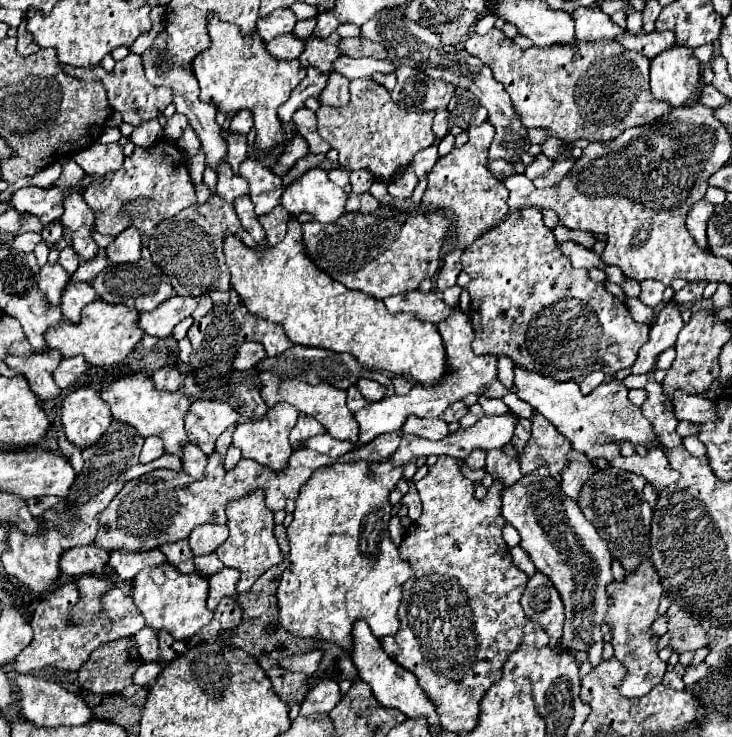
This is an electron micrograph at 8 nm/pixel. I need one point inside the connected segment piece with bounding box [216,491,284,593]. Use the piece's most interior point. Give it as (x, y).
(251, 548)

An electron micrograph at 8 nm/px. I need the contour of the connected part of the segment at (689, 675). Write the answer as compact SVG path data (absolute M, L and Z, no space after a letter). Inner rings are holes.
M700 663L700 665L696 665L696 667L688 667L686 673L684 673L684 677L682 677L684 683L686 683L686 687L698 683L698 681L706 675L706 671L708 671L708 667L706 667L704 663Z

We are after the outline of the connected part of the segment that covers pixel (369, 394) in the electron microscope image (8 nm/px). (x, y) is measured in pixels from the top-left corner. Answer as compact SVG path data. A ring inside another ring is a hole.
M360 379L360 381L356 381L356 385L360 387L360 393L362 393L366 399L370 399L370 401L382 399L382 395L384 395L384 391L386 391L380 383L370 381L370 379Z

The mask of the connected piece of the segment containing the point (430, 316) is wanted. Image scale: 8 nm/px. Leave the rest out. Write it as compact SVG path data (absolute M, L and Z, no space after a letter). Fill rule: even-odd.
M410 291L404 295L394 295L384 299L384 305L388 307L390 313L412 313L420 321L430 321L430 323L440 323L446 317L450 317L454 311L460 311L458 305L450 307L446 305L436 293L420 293L420 291Z

